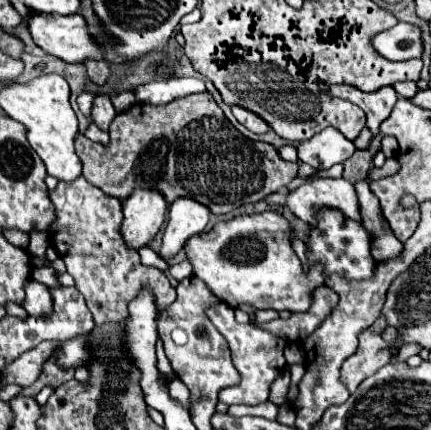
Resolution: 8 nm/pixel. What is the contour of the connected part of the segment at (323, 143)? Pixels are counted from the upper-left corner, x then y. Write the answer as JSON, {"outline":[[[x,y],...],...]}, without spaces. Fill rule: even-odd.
{"outline":[[[331,127],[313,135],[309,141],[297,145],[299,161],[315,169],[329,169],[337,163],[343,163],[353,153],[355,153],[355,145],[351,141],[345,141],[345,137]]]}

